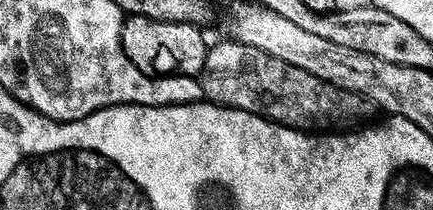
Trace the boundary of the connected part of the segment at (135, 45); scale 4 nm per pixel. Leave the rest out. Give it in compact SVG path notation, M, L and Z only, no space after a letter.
M144 16L130 17L123 25L123 49L146 76L193 76L202 77L207 61L209 43L203 37L202 27L193 24L161 22Z

